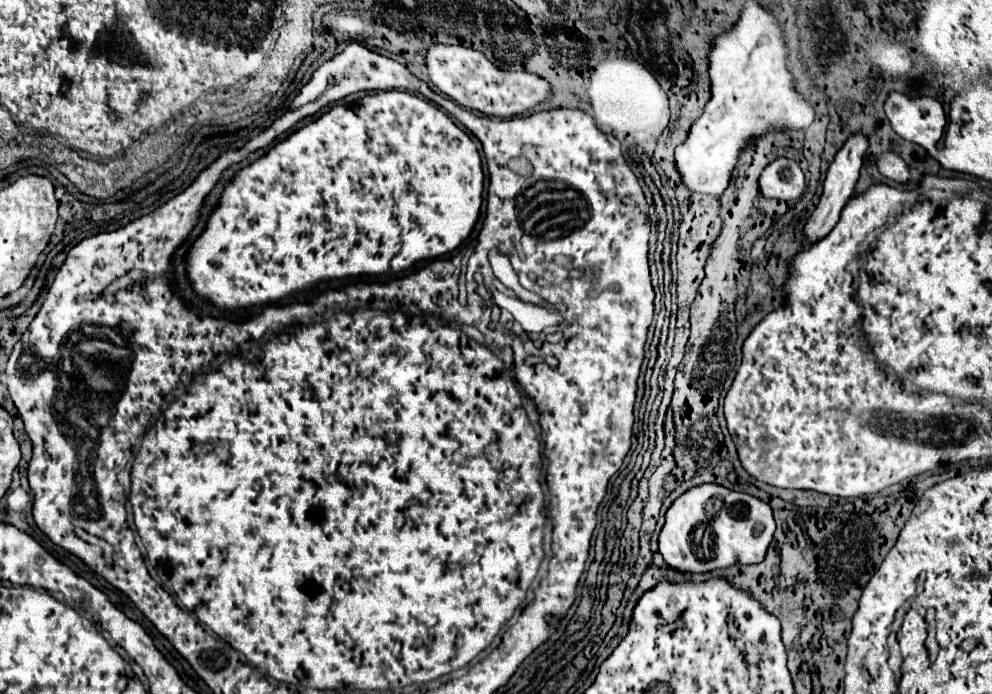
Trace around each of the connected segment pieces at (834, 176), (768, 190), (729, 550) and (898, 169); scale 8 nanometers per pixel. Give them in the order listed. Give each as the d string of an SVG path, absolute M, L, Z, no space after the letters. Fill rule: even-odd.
M850 136L844 146L840 148L840 152L836 154L834 162L830 164L828 168L828 174L826 174L826 182L824 182L824 194L820 198L820 204L816 206L816 210L812 212L812 216L808 218L808 224L804 228L804 234L806 234L806 242L814 242L822 236L826 236L834 224L840 220L840 212L842 208L846 206L848 198L852 196L854 192L854 186L860 178L860 168L862 168L862 158L868 150L868 140L864 140L864 136Z
M780 158L768 164L768 168L764 168L758 186L764 198L788 202L802 196L806 188L806 180L804 180L804 172L794 160Z
M716 482L698 484L670 504L658 534L658 548L666 564L676 570L710 572L732 564L762 562L774 528L772 508L764 500Z
M890 152L882 154L878 160L878 168L886 178L892 178L896 182L908 182L910 180L910 172L908 172L906 162L902 158L898 158L896 154L890 154Z

